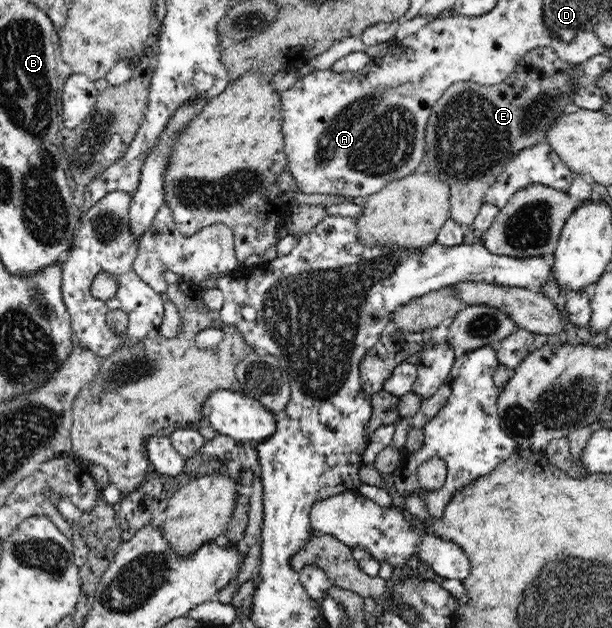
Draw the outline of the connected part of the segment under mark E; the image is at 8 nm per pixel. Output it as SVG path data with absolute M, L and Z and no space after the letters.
M547 46L536 47L518 61L515 71L501 83L481 85L475 82L457 82L443 92L443 96L432 108L426 128L425 158L421 169L449 184L450 214L453 221L466 229L473 224L484 204L484 193L496 182L517 152L544 142L549 129L554 127L554 119L579 110L574 105L573 93L577 84L571 82L575 69L577 64L561 60L555 50Z

